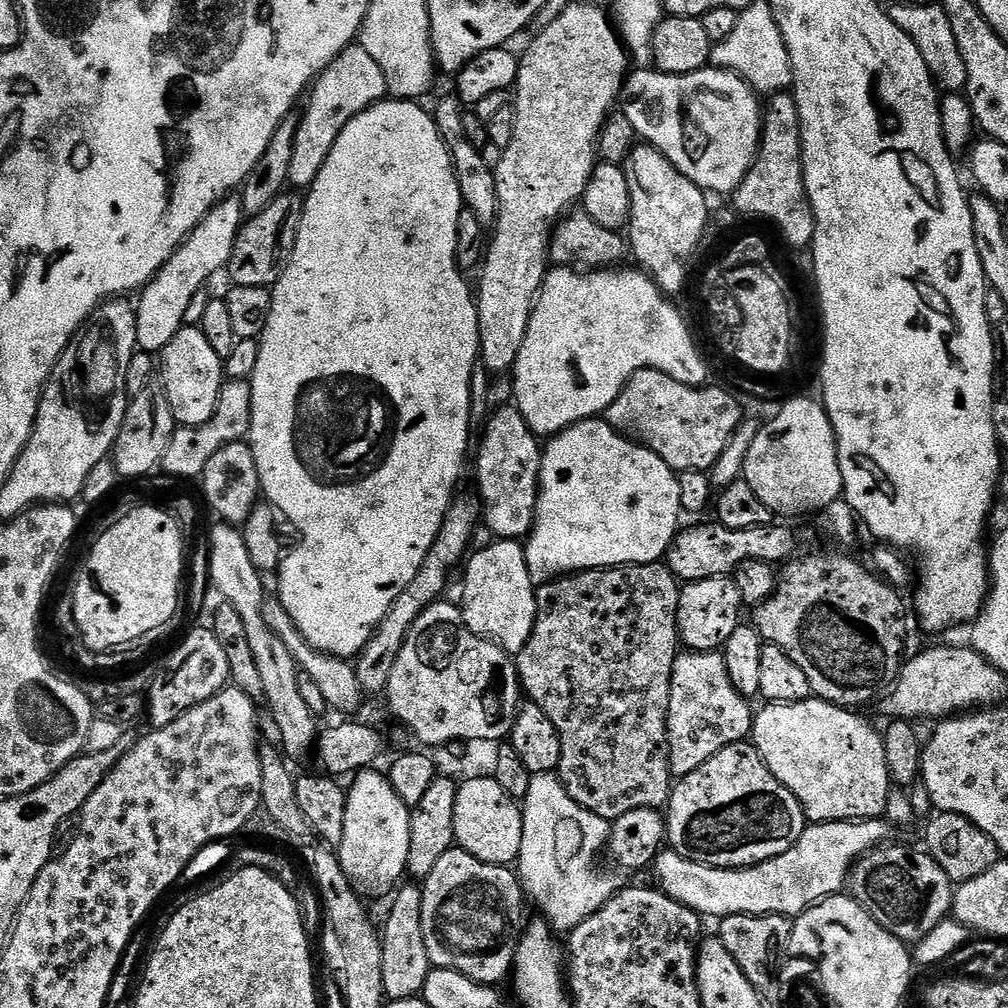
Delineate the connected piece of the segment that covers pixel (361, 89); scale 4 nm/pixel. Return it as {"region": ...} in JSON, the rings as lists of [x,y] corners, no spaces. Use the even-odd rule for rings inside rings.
{"region":[[[356,42],[342,50],[342,54],[320,72],[307,93],[304,117],[301,115],[296,125],[288,184],[296,190],[311,188],[314,178],[318,178],[318,170],[322,170],[322,162],[326,162],[334,142],[338,142],[338,134],[346,130],[346,122],[387,96],[386,78],[378,62],[374,62],[374,58],[370,58],[370,54],[366,54],[366,50]]]}

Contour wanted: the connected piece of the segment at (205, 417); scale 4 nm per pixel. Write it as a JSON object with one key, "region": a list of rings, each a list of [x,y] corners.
{"region":[[[200,327],[180,328],[158,354],[158,380],[164,385],[164,397],[170,402],[177,425],[197,428],[210,422],[225,379],[223,359],[214,354],[214,346]]]}

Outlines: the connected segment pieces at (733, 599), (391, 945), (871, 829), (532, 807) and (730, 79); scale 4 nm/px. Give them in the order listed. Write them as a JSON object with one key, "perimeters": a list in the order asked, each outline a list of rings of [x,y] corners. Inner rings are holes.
{"perimeters":[[[[715,576],[685,583],[680,589],[678,598],[678,630],[681,645],[694,652],[720,652],[730,634],[734,634],[734,630],[740,627],[742,623],[740,611],[744,607],[742,594],[738,594],[738,586],[732,576]]],[[[405,883],[397,889],[386,922],[382,924],[381,944],[382,976],[384,995],[387,999],[415,999],[424,991],[426,978],[431,972],[429,955],[426,952],[425,935],[422,934],[422,892],[415,883]]],[[[884,818],[874,820],[831,820],[825,824],[809,823],[804,833],[786,850],[786,854],[778,854],[778,858],[767,860],[761,864],[753,864],[750,868],[711,868],[693,860],[687,860],[671,850],[661,851],[654,865],[654,873],[660,879],[659,891],[664,892],[672,900],[677,900],[690,910],[694,910],[701,918],[716,916],[787,916],[795,918],[811,908],[818,900],[837,895],[847,885],[853,864],[861,856],[868,855],[874,848],[881,847],[889,839],[890,825]]],[[[542,772],[533,775],[530,782],[530,790],[522,804],[524,825],[522,826],[522,850],[518,861],[518,875],[527,899],[532,900],[545,912],[547,923],[553,933],[571,933],[586,918],[596,913],[604,903],[615,896],[618,891],[618,883],[608,872],[599,872],[596,869],[596,859],[608,847],[608,828],[606,821],[598,818],[590,810],[578,806],[574,798],[564,788],[559,775]]],[[[709,66],[677,76],[659,70],[636,70],[625,79],[622,111],[626,118],[630,118],[637,137],[651,148],[657,148],[681,174],[690,178],[690,182],[708,194],[731,194],[756,160],[762,127],[762,100],[760,104],[759,99],[761,97],[751,84],[747,84],[737,72],[727,72],[725,68]]]]}

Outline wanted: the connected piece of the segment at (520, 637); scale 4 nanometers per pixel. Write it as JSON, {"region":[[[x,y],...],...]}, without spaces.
{"region":[[[520,540],[491,541],[467,557],[463,565],[464,604],[462,611],[466,626],[476,636],[496,644],[503,652],[515,654],[526,646],[536,621],[536,590],[526,566],[524,544]]]}

